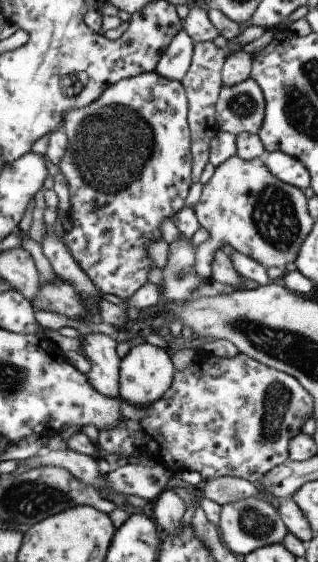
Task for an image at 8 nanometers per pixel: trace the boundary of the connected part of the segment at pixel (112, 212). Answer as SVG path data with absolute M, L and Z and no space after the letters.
M157 71L121 79L87 107L69 110L62 129L68 140L58 165L67 179L71 197L67 213L73 221L71 231L63 235L65 247L101 295L127 299L148 282L149 271L154 267L147 243L162 239L160 222L185 207L191 189L191 131L185 88L180 81L163 77Z

